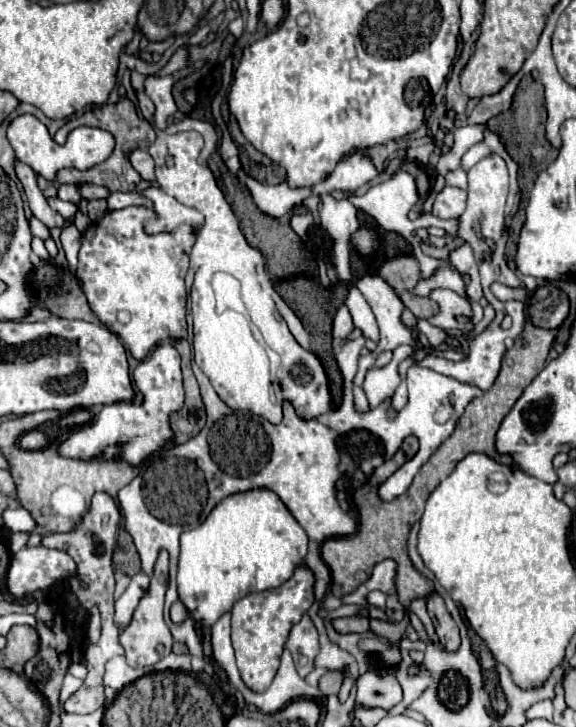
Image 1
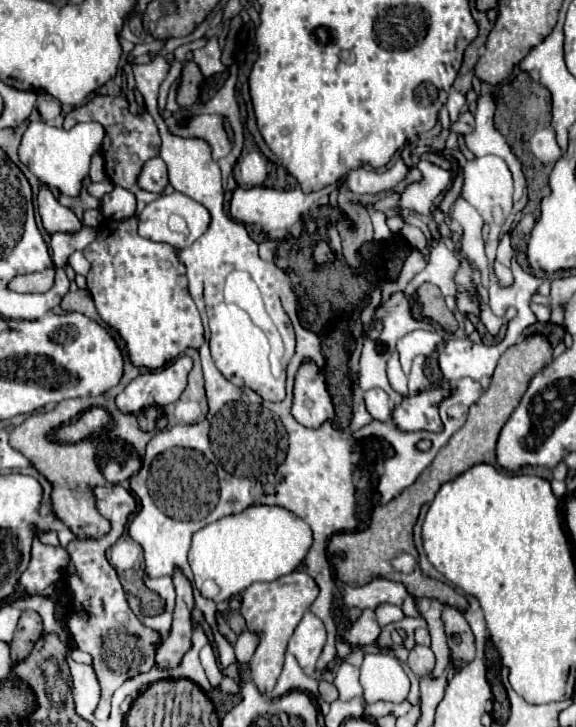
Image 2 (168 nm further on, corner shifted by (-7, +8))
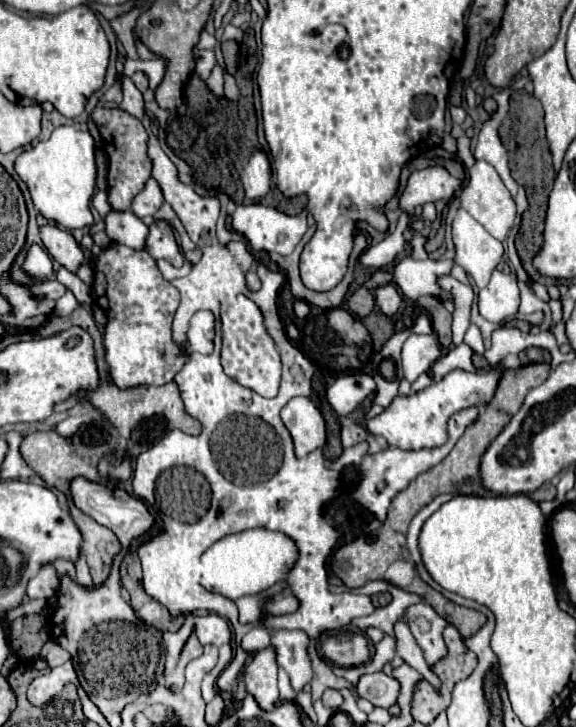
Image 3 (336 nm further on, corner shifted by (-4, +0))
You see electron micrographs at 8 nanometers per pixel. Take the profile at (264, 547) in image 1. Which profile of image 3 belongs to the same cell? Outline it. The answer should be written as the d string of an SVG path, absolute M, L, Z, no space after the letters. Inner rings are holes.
M245 530L241 534L221 538L201 556L201 584L207 590L237 600L249 594L257 594L283 580L295 560L297 548L293 546L291 538L285 538L285 534L273 534L271 530Z

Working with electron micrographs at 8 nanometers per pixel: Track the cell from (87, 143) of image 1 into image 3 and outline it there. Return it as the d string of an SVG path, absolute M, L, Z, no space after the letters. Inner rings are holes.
M85 122L57 126L49 140L35 144L15 160L15 172L27 184L35 210L65 230L93 224L89 202L95 192L95 142Z

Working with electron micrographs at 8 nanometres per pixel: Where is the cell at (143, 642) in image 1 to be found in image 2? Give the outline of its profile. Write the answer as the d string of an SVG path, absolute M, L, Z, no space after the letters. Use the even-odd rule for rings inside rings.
M174 568L172 582L176 588L176 608L172 614L172 628L166 636L160 636L160 642L156 644L156 668L172 668L180 664L180 658L190 650L190 634L192 634L192 622L190 612L194 608L192 598L192 586L188 578Z

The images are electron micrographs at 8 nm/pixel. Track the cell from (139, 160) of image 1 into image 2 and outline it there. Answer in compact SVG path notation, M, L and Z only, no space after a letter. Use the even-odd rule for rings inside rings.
M154 156L150 158L142 172L140 172L140 178L138 178L138 186L148 190L148 192L162 192L164 186L168 184L168 170L164 166L164 160L160 156Z

